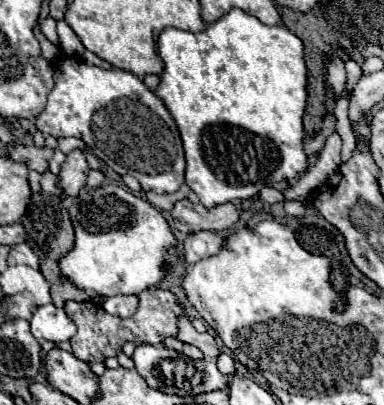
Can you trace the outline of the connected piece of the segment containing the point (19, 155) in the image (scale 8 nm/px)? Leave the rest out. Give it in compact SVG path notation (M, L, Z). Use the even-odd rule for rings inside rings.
M19 143L19 145L15 145L15 147L11 149L9 159L19 161L19 163L25 163L29 169L35 169L35 171L39 171L39 173L45 173L51 155L53 155L53 149Z

